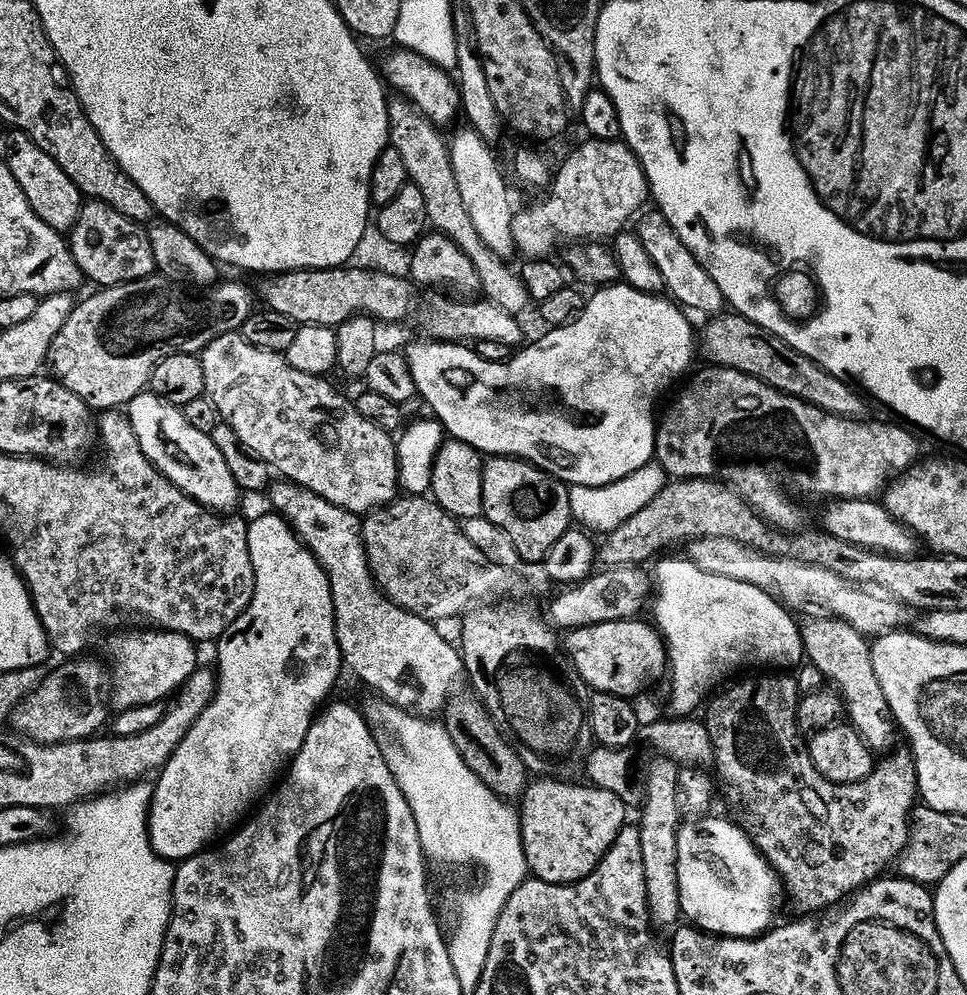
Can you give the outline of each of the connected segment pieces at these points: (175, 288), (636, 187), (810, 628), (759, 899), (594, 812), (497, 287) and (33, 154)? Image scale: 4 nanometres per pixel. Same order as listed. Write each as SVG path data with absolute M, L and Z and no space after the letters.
M153 274L143 276L137 280L130 282L122 282L121 284L110 284L100 286L95 289L93 296L88 296L85 300L77 299L72 305L70 314L66 318L66 322L62 322L62 330L58 330L58 334L54 334L54 342L50 342L50 350L48 351L47 367L50 369L51 375L60 381L62 386L66 386L66 390L70 390L74 394L78 394L82 399L90 402L91 407L96 410L116 410L121 406L128 405L140 392L148 388L148 379L154 370L154 366L162 358L170 358L170 354L178 354L179 352L191 352L199 354L203 348L214 338L218 338L227 332L235 332L240 329L242 322L246 322L246 318L254 311L254 296L244 284L239 284L236 280L224 280L212 284L209 288L198 288L195 286L185 286L173 280L167 280L165 276Z
M588 138L585 141L585 144L578 145L561 162L557 172L555 169L546 188L548 197L545 200L540 200L530 208L522 209L521 212L520 209L513 211L512 234L516 252L522 254L521 257L529 260L551 257L560 240L607 241L616 233L625 231L633 217L645 207L643 204L649 203L650 193L646 174L638 158L628 149L623 139Z
M835 618L805 619L800 632L807 663L816 666L825 681L839 692L840 699L844 701L847 723L868 743L873 753L880 754L891 749L894 733L892 711L888 708L886 694L882 694L882 686L878 686L878 677L872 665L872 650L866 637Z
M707 814L697 819L687 819L680 825L678 838L676 839L676 845L678 846L677 853L677 873L678 873L678 894L680 911L683 917L690 921L695 927L701 931L711 932L713 935L733 936L735 938L750 938L756 937L761 933L766 932L768 928L773 925L775 921L774 910L776 908L776 896L781 895L782 882L776 872L769 866L767 860L757 850L755 844L752 843L751 837L745 832L745 829L740 825L736 826L734 823L720 817L714 817L714 814Z
M564 778L531 779L520 802L520 833L529 873L551 884L572 884L592 872L627 821L627 805L616 794Z
M396 94L388 101L388 143L398 150L403 164L406 165L408 183L418 186L422 199L426 201L426 214L429 225L435 231L446 234L470 258L470 266L478 270L478 282L483 299L494 302L494 306L502 306L502 310L513 314L520 314L530 297L526 286L522 286L519 275L508 269L509 261L505 257L494 254L490 246L478 238L478 230L474 230L470 222L470 214L462 202L462 193L458 190L458 181L454 178L454 166L450 166L448 140L441 129L402 95Z
M12 130L7 134L9 136L4 140L2 158L10 174L14 174L14 182L18 182L22 194L26 194L30 210L34 210L34 214L38 214L38 218L42 218L42 222L46 222L46 226L55 232L71 232L82 203L78 186L70 182L66 170L62 170L62 166L58 166L58 162L54 162L54 158L50 158L50 154L46 154L46 150L42 150L42 146L35 144L26 133Z

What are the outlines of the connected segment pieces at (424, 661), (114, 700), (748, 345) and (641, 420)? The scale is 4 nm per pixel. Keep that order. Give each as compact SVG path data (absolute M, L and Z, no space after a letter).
M279 482L280 484L273 483L270 488L272 492L272 504L271 507L275 509L279 515L283 516L285 520L291 524L292 528L296 531L302 543L304 543L310 551L314 554L314 558L322 566L322 570L326 574L326 578L330 582L330 590L332 591L332 613L336 619L336 641L340 647L340 659L343 667L348 668L361 680L364 684L369 684L370 687L376 691L377 697L383 698L390 704L396 704L400 708L404 708L407 712L414 712L417 716L431 717L433 714L439 713L443 709L446 701L449 699L450 693L453 691L452 683L456 679L465 675L464 662L460 658L457 645L452 644L439 632L437 625L431 620L424 620L418 614L414 614L410 610L406 610L402 606L398 606L392 600L389 600L383 592L376 586L376 580L372 576L372 572L368 569L368 559L366 558L366 550L364 549L364 543L360 537L360 525L362 523L361 517L355 512L346 510L342 506L334 506L334 502L326 502L326 498L322 498L318 494L314 494L308 488L301 488L299 484L293 484L291 482Z
M151 626L145 632L120 632L108 640L108 656L112 659L110 672L114 677L114 691L110 696L113 709L142 706L150 702L161 702L164 696L184 687L186 678L198 666L197 645L188 636L177 632L157 630Z
M731 310L721 311L705 320L708 321L705 322L704 329L700 328L698 332L698 352L708 359L705 361L709 365L733 368L742 374L750 374L774 386L774 390L818 406L830 414L853 418L865 415L866 400L857 389L842 378L834 378L834 374L806 358L806 354L794 350L794 346L782 342L782 338L770 334L770 330L758 326L758 322L750 322L750 318Z
M613 282L597 287L592 296L584 303L582 314L561 327L548 328L545 336L536 341L525 343L519 350L513 351L504 362L486 362L467 343L464 342L427 342L428 344L412 344L406 348L410 374L416 383L416 391L428 408L436 411L438 419L444 423L449 437L461 440L474 447L481 454L492 456L515 456L537 464L539 468L549 468L552 475L571 486L581 484L584 487L601 487L613 483L644 466L653 459L656 451L656 416L652 414L652 406L660 392L668 387L680 374L684 373L693 356L696 356L696 332L684 316L683 309L671 299L657 293L635 290L623 282Z

